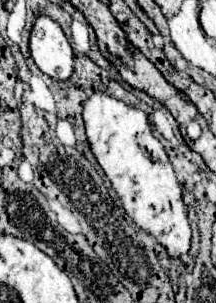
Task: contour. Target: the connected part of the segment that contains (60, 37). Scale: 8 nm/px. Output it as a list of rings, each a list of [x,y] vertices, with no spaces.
[[[39,16],[31,28],[29,52],[37,68],[53,80],[67,80],[73,74],[73,50],[61,26],[49,16]]]

